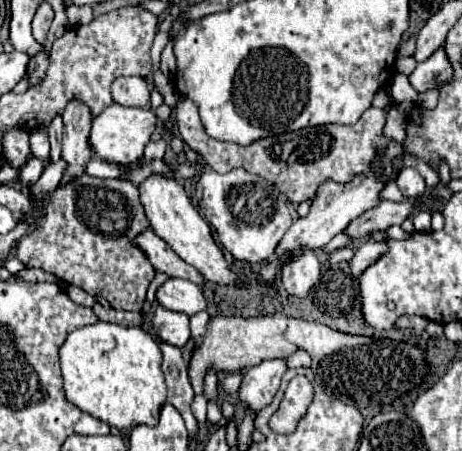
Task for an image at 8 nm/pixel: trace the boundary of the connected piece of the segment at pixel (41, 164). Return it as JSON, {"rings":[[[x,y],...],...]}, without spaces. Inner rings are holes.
{"rings":[[[29,158],[29,162],[25,164],[25,168],[21,170],[21,184],[23,186],[29,186],[29,184],[33,184],[33,182],[37,182],[39,178],[41,178],[41,174],[43,174],[43,170],[49,166],[51,162],[49,162],[49,158],[45,158],[45,160],[41,160],[41,158]]]}

